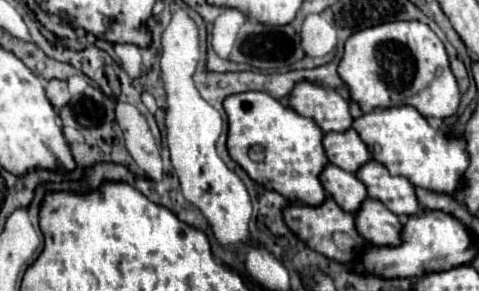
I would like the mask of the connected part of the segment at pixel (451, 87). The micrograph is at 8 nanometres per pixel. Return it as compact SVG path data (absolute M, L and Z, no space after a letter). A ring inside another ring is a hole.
M391 22L355 32L345 42L339 74L363 112L413 106L423 116L443 120L453 116L461 104L461 90L451 72L447 50L439 36L423 22Z

